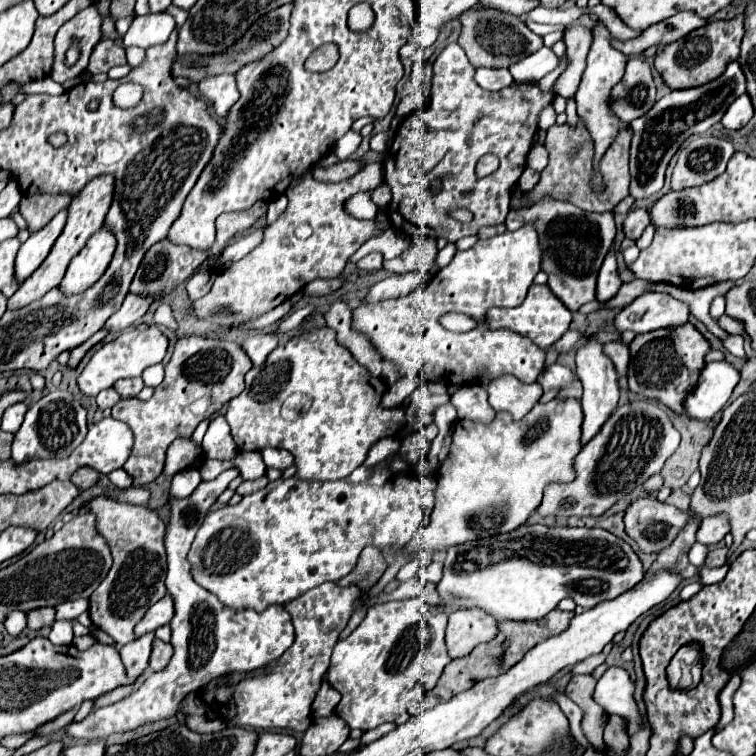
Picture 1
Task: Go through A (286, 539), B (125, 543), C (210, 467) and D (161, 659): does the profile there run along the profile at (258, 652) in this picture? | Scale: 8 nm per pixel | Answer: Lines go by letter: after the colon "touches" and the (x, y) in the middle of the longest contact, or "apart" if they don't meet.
A: touches (210, 590)
B: touches (165, 558)
C: touches (215, 477)
D: touches (168, 662)

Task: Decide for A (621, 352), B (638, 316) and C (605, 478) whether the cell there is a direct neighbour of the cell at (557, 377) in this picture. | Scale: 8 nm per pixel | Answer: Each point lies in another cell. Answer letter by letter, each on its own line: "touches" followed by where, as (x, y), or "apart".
A: apart
B: apart
C: apart

